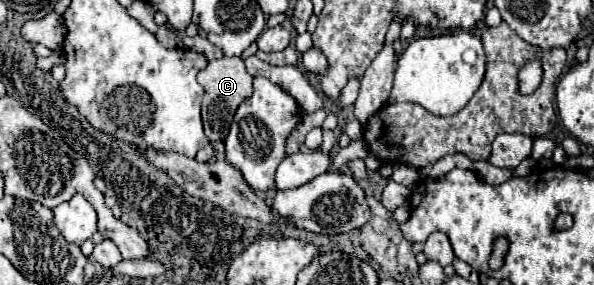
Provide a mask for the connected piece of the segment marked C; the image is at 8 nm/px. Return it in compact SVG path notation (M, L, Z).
M241 57L215 59L197 75L197 81L205 89L205 97L203 97L203 127L205 127L205 135L207 135L209 143L223 141L229 135L229 123L233 121L233 115L235 115L237 107L253 93L251 79L253 77L247 73L245 63L243 63Z

